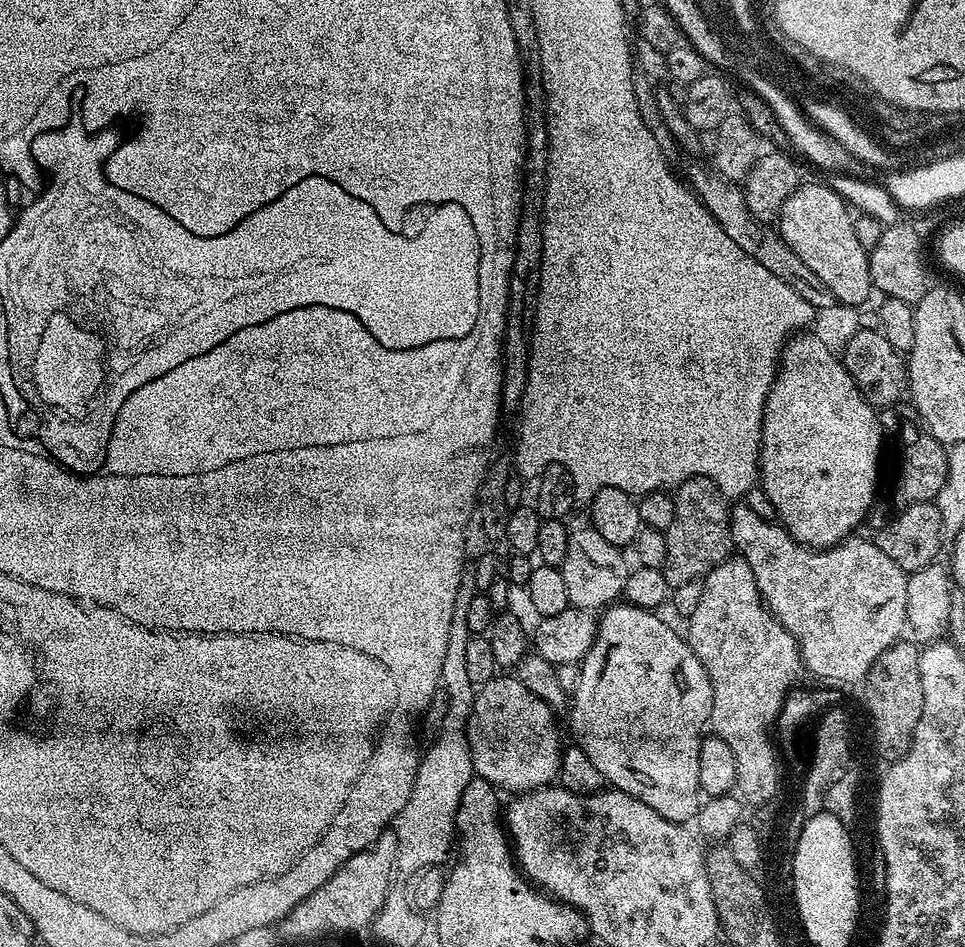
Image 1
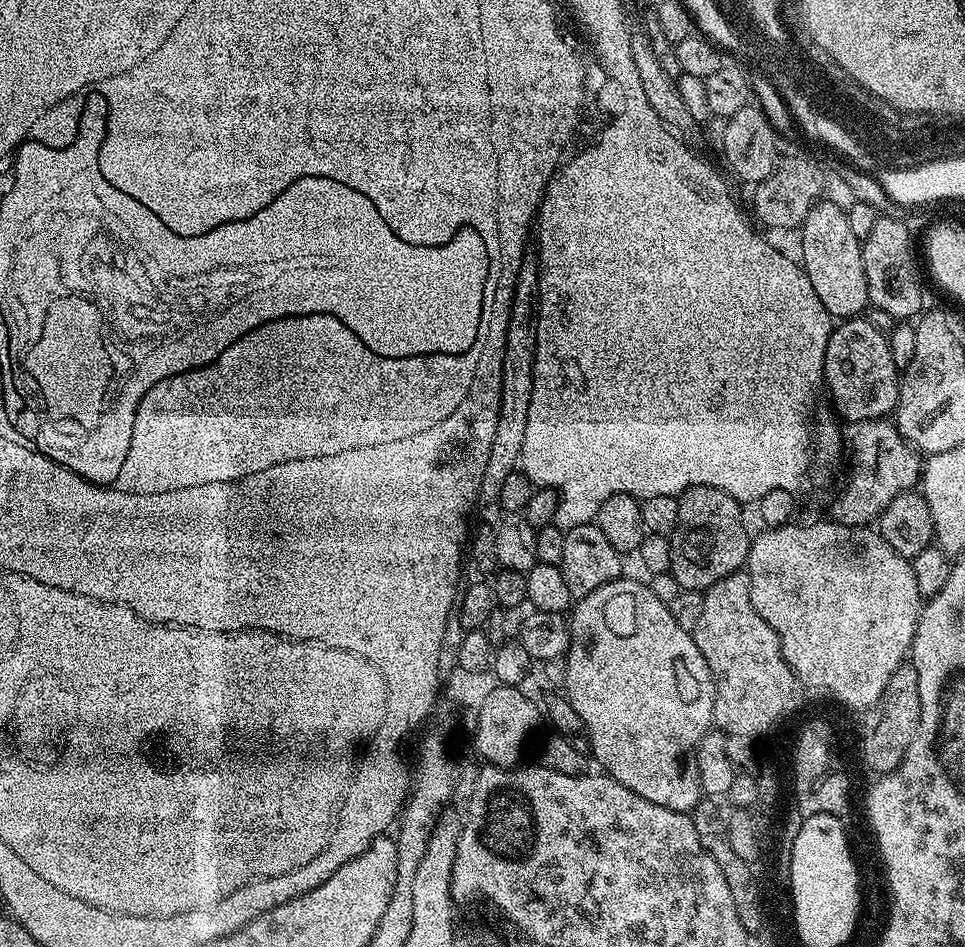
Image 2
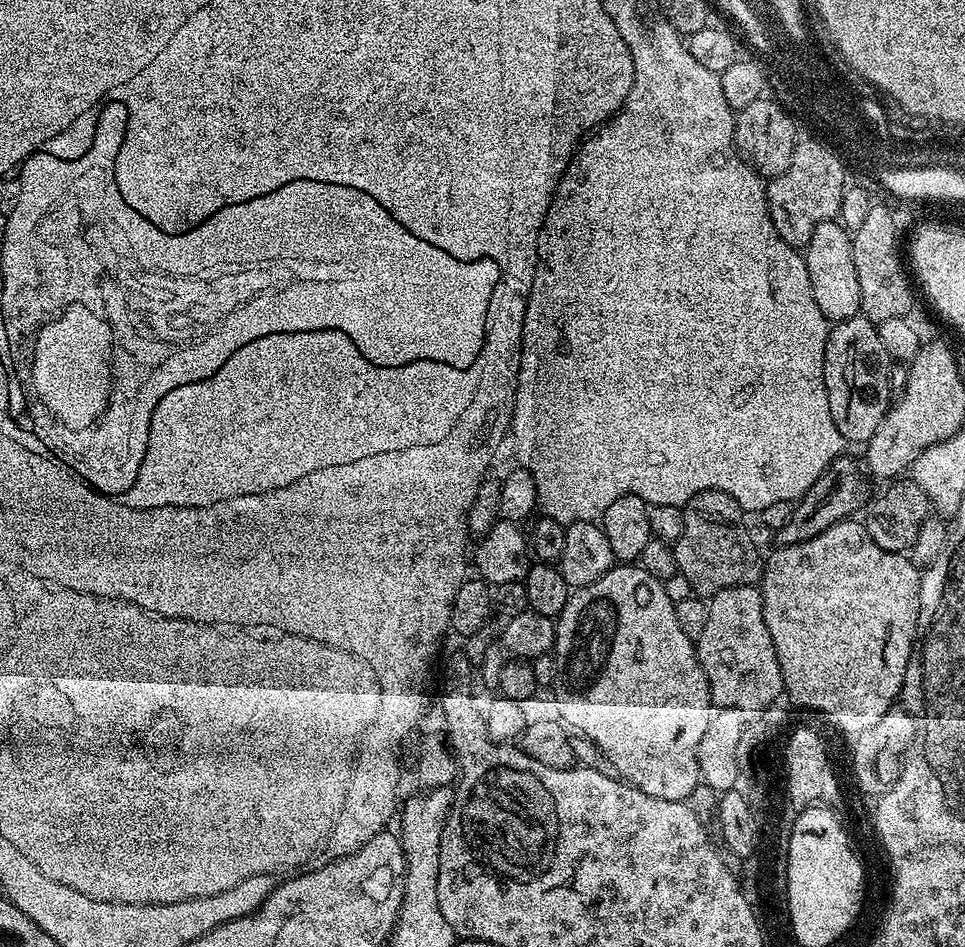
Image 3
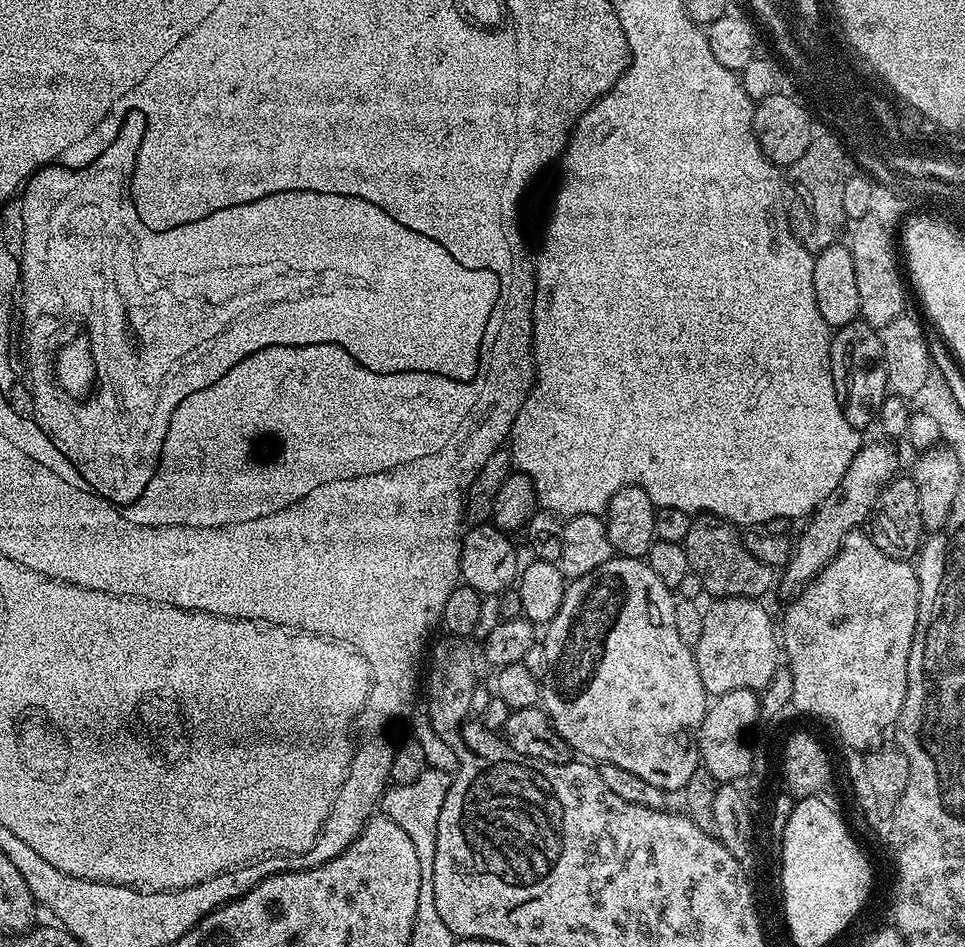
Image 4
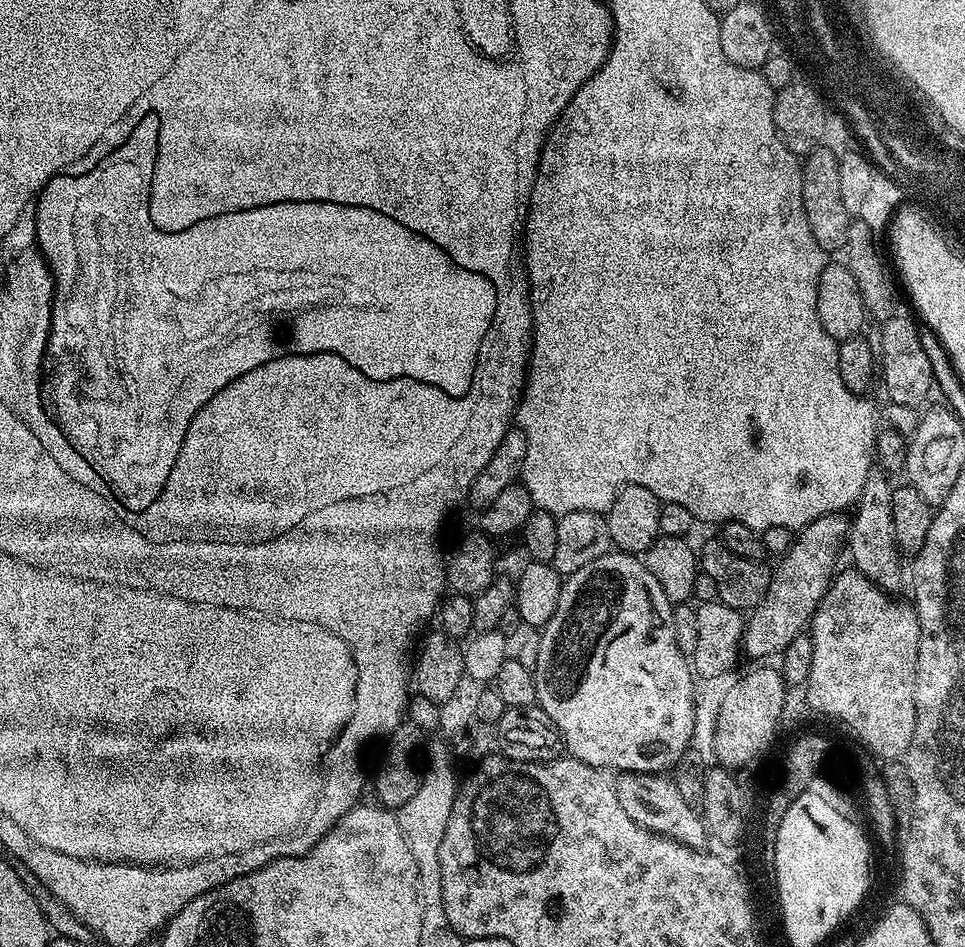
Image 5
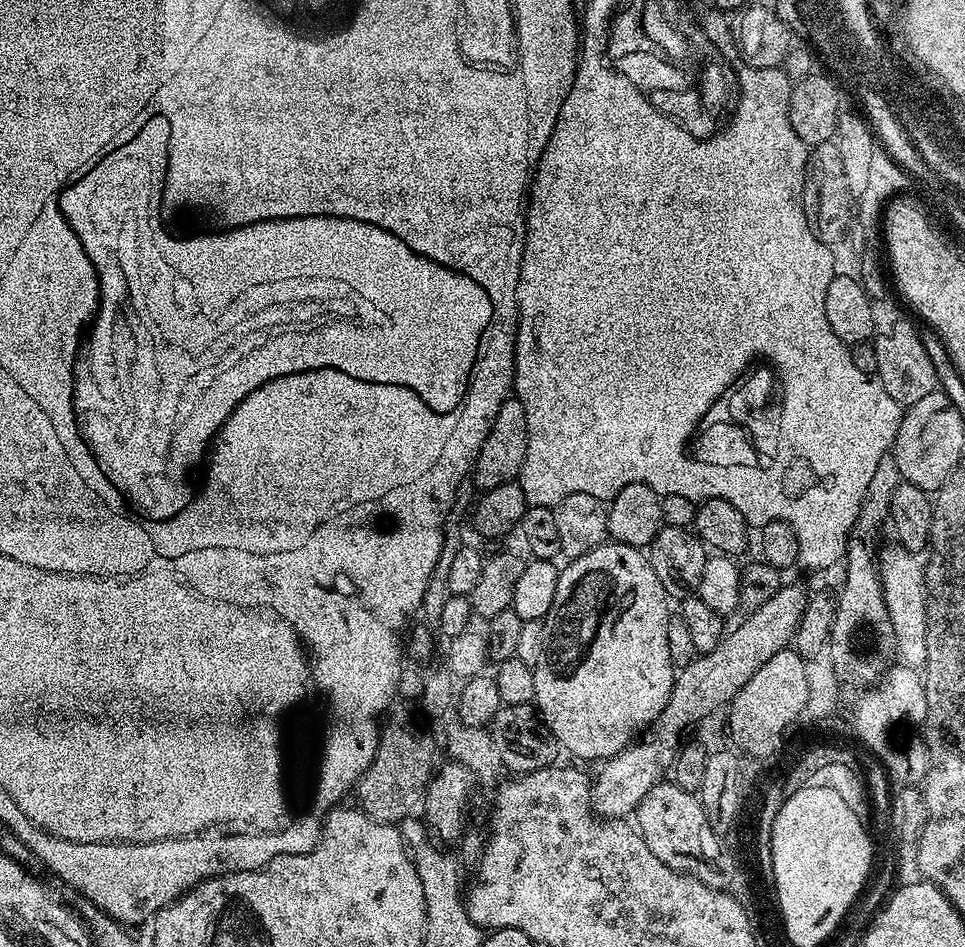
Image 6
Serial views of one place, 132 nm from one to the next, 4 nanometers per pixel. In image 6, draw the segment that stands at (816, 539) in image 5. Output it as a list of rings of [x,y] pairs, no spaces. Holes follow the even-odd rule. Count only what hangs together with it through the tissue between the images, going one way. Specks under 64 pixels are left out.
[[[785,583],[780,591],[774,594],[774,598],[770,598],[770,602],[762,602],[762,606],[751,609],[745,615],[748,617],[733,632],[731,629],[721,639],[719,646],[714,650],[697,655],[696,660],[690,662],[690,666],[677,671],[676,681],[672,687],[672,697],[664,713],[652,723],[651,728],[643,733],[639,742],[629,744],[619,754],[611,756],[609,760],[603,761],[599,765],[600,773],[592,780],[592,810],[597,816],[619,820],[631,817],[635,813],[642,798],[646,798],[646,794],[650,794],[652,787],[665,779],[664,771],[667,773],[673,767],[677,751],[682,744],[680,735],[691,724],[706,719],[711,712],[718,711],[720,707],[723,709],[725,706],[731,705],[738,690],[742,690],[742,686],[746,686],[746,682],[750,682],[750,678],[754,678],[754,674],[758,674],[758,670],[762,670],[762,666],[766,666],[766,662],[770,662],[770,658],[774,658],[774,654],[778,654],[783,648],[787,648],[793,643],[796,627],[799,626],[808,599],[806,592],[803,592],[798,585]]]

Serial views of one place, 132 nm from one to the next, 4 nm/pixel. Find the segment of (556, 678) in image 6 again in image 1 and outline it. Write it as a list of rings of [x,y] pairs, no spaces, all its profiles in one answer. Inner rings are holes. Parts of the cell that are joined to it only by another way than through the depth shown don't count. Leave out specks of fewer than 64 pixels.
[[[616,602],[603,609],[596,626],[596,641],[592,643],[590,650],[579,663],[578,690],[571,693],[570,696],[572,732],[576,735],[575,743],[588,755],[590,762],[594,762],[594,766],[598,766],[605,781],[615,791],[630,794],[634,798],[638,798],[638,802],[646,802],[646,806],[650,806],[650,810],[658,810],[658,814],[662,814],[662,818],[666,818],[670,822],[687,825],[697,819],[697,812],[702,805],[700,779],[698,778],[698,754],[700,753],[701,739],[706,732],[706,725],[712,715],[712,683],[702,662],[698,662],[694,650],[688,645],[687,639],[681,633],[679,636],[662,617],[656,615],[660,614],[627,602]]]

